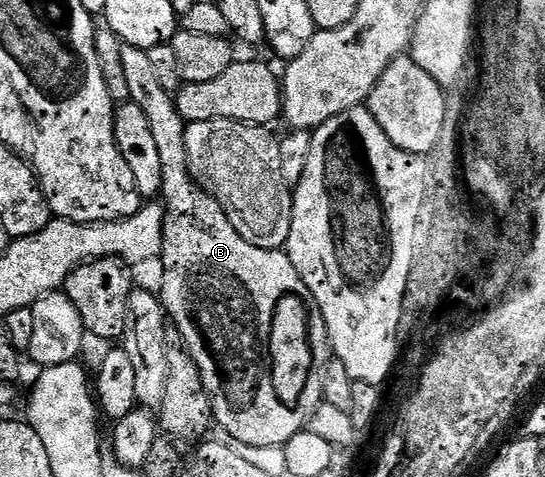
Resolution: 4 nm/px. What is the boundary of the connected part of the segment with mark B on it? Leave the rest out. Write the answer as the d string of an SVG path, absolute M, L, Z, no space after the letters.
M123 45L120 51L120 60L124 62L124 79L128 83L130 101L138 105L140 111L144 111L144 115L148 115L148 124L152 127L152 135L156 138L156 148L160 151L160 167L162 168L162 191L160 197L164 202L164 212L162 214L162 255L160 258L160 264L162 264L160 300L165 308L166 316L172 322L173 328L174 325L178 328L179 333L182 335L182 338L180 338L181 344L192 355L192 359L196 359L196 367L200 367L200 375L204 379L204 387L208 391L210 402L214 408L214 420L217 428L220 427L219 430L222 433L232 435L232 439L240 439L240 443L248 443L248 447L276 447L277 445L285 447L293 436L309 426L310 414L320 404L320 397L317 392L316 394L308 394L309 392L307 392L305 395L302 393L287 395L284 392L284 386L275 382L273 379L273 367L275 366L274 345L271 344L272 335L269 331L273 325L272 314L278 313L279 298L288 297L291 294L307 298L309 293L306 289L306 284L300 279L296 267L292 267L292 259L286 252L282 249L252 247L252 243L248 243L248 239L244 239L244 235L240 235L240 231L236 231L236 227L232 227L224 207L220 207L218 200L212 194L206 192L205 189L200 188L198 182L194 180L188 167L188 151L186 150L187 122L182 120L171 90L160 87L160 79L156 79L156 67L152 67L152 59L149 52L140 47Z

